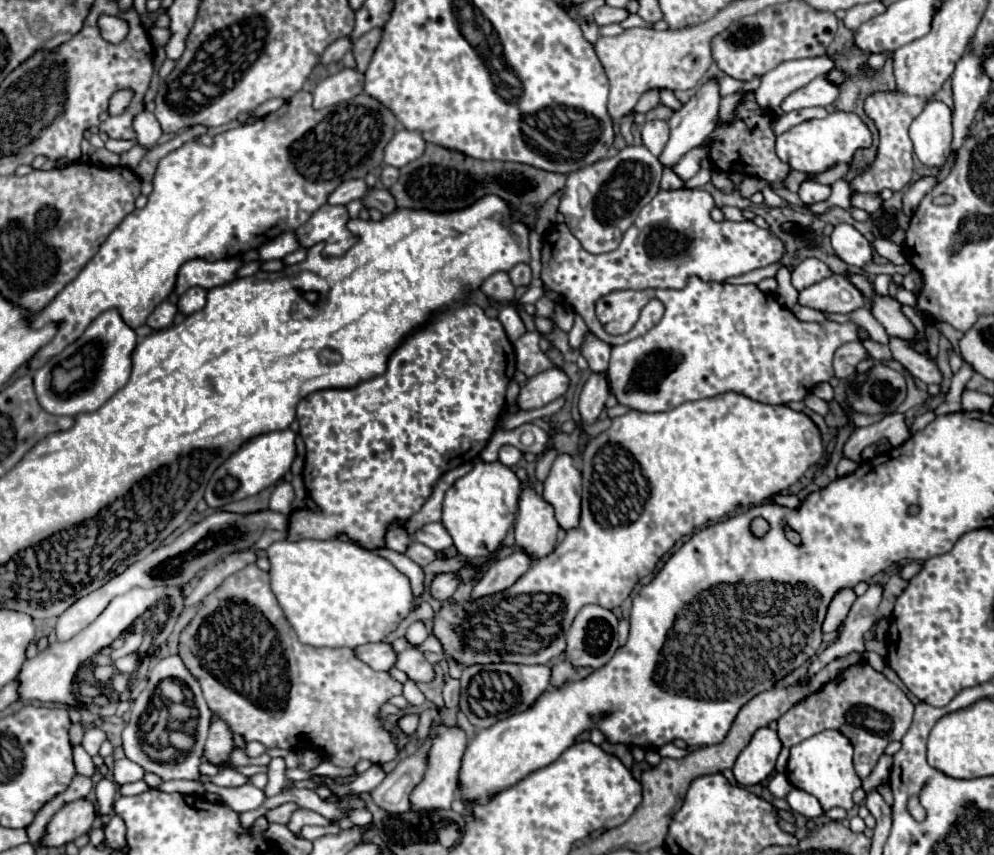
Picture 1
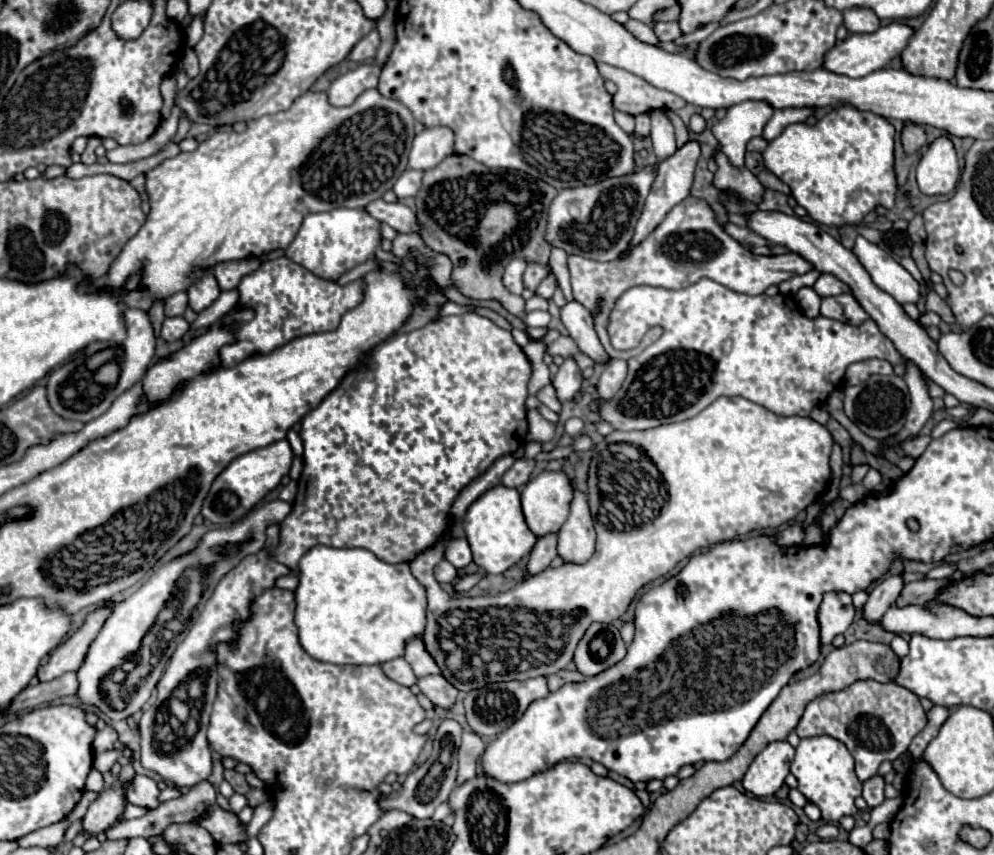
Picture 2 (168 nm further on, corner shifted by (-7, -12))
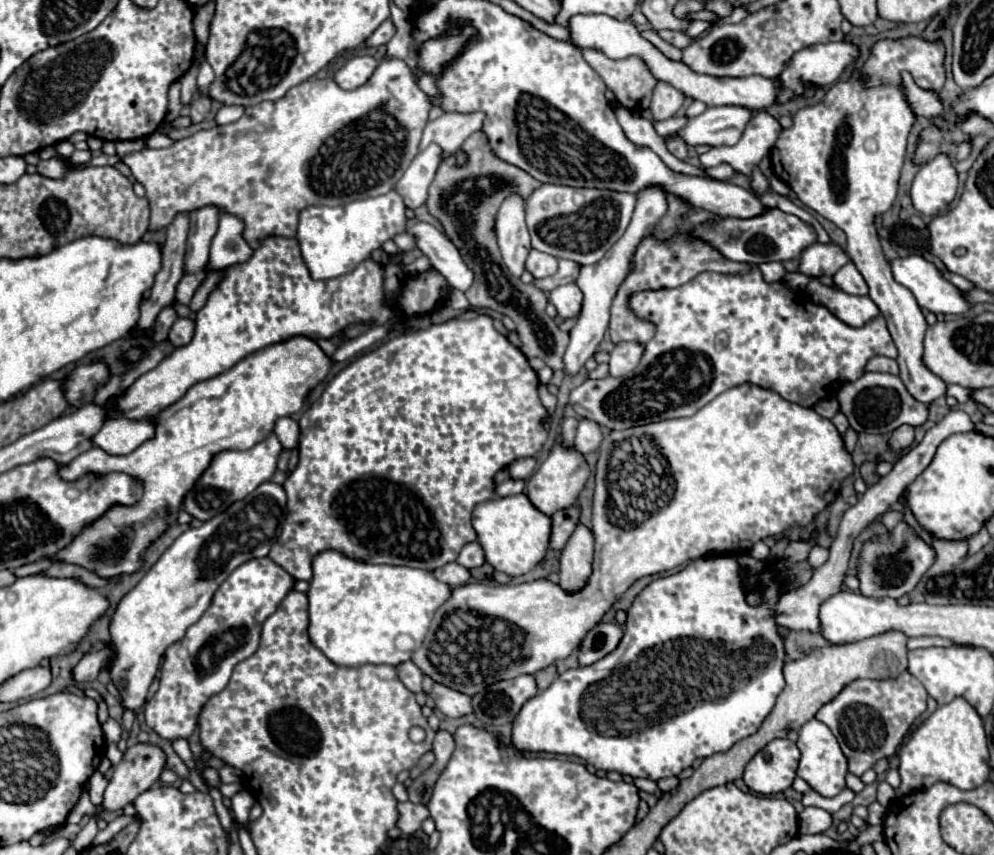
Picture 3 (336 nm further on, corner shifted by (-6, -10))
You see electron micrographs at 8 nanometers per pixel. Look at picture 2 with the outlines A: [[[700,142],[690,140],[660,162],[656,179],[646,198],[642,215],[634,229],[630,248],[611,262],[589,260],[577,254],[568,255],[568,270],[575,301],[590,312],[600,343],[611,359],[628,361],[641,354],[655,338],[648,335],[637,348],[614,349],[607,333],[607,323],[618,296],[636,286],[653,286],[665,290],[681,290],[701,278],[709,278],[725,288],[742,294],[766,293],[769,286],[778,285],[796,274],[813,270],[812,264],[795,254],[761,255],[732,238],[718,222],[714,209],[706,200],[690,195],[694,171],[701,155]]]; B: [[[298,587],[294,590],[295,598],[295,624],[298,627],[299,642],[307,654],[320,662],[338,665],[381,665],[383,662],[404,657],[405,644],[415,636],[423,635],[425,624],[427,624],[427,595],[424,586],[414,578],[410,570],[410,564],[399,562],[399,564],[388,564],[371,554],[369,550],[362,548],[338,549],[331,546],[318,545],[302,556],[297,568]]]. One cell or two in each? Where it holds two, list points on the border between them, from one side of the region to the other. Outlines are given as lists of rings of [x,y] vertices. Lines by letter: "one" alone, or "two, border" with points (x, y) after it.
A: two, border (690, 196), (688, 195), (682, 199), (638, 243), (630, 248)
B: one

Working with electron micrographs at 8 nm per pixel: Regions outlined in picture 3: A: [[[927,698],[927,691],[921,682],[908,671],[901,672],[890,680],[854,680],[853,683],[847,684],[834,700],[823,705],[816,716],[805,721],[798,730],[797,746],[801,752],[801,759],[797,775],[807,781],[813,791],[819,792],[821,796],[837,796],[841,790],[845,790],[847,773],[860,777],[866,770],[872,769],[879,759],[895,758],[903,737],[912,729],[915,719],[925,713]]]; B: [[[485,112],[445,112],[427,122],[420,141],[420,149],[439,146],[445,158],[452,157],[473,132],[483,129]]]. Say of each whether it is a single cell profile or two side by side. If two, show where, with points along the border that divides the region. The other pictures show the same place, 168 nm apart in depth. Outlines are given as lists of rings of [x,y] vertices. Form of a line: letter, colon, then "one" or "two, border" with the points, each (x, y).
A: two, border (814, 717), (819, 719), (836, 739), (846, 759), (846, 770), (848, 772)
B: one

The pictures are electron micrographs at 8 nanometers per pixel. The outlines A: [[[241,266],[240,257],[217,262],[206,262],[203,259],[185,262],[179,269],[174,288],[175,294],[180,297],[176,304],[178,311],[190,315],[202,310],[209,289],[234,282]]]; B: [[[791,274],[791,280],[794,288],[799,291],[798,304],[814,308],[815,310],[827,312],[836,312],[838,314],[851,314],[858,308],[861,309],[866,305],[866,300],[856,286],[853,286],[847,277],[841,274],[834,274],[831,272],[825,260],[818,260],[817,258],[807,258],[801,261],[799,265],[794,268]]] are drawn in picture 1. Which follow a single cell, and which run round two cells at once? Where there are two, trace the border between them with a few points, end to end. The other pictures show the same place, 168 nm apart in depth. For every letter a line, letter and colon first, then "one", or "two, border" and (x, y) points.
A: two, border (208, 290), (198, 285), (193, 285), (180, 297)
B: two, border (833, 274), (816, 282), (799, 291)

